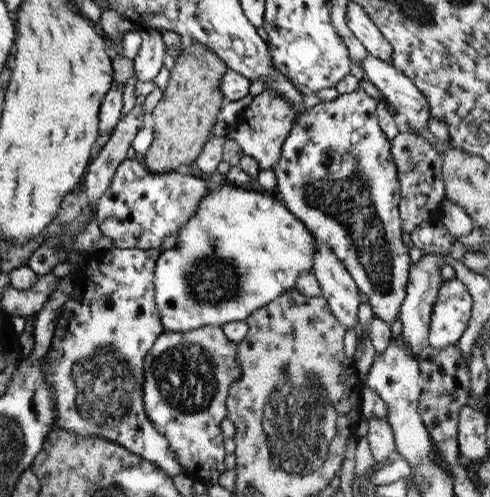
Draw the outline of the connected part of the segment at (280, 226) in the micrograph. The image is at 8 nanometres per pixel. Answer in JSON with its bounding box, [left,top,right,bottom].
[153,183,315,333]

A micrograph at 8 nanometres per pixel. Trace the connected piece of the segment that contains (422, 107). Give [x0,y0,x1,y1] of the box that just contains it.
[359,56,430,132]

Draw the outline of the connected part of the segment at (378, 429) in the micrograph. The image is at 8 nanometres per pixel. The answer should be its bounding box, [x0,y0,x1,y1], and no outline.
[366,418,395,464]

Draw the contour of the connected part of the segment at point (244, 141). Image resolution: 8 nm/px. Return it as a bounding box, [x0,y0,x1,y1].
[228,89,296,169]

